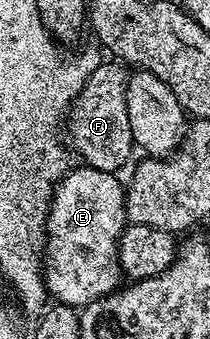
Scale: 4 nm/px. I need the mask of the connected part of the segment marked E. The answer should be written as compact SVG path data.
M89 167L71 168L70 172L54 187L50 209L46 213L44 230L44 256L41 258L41 279L46 284L47 294L57 304L81 307L108 295L119 288L123 280L118 268L118 237L126 228L126 195L123 182L108 171Z

